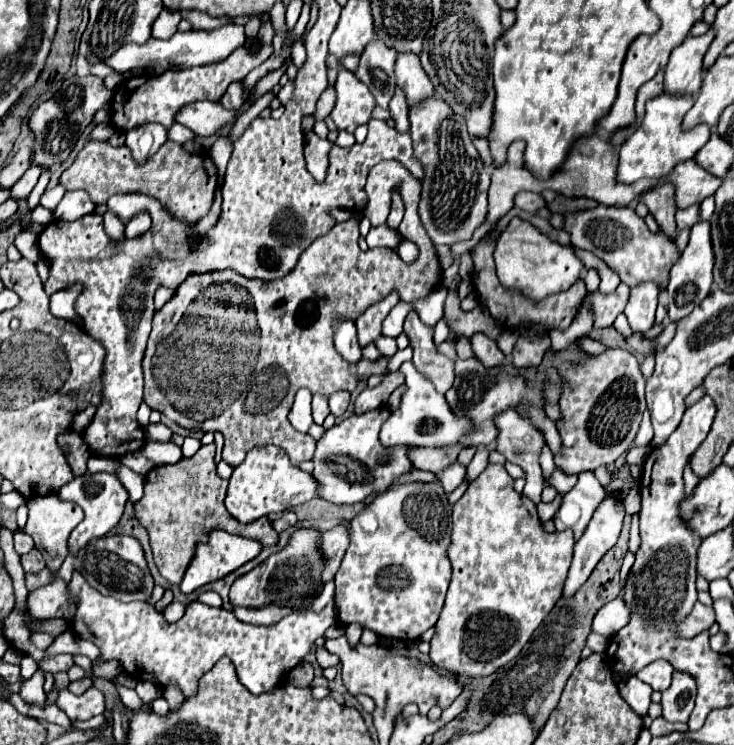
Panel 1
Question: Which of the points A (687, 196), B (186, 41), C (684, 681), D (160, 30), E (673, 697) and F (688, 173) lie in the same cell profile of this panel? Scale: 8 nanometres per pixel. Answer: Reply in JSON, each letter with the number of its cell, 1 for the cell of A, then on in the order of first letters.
{"A":1,"B":2,"C":3,"D":4,"E":3,"F":1}

